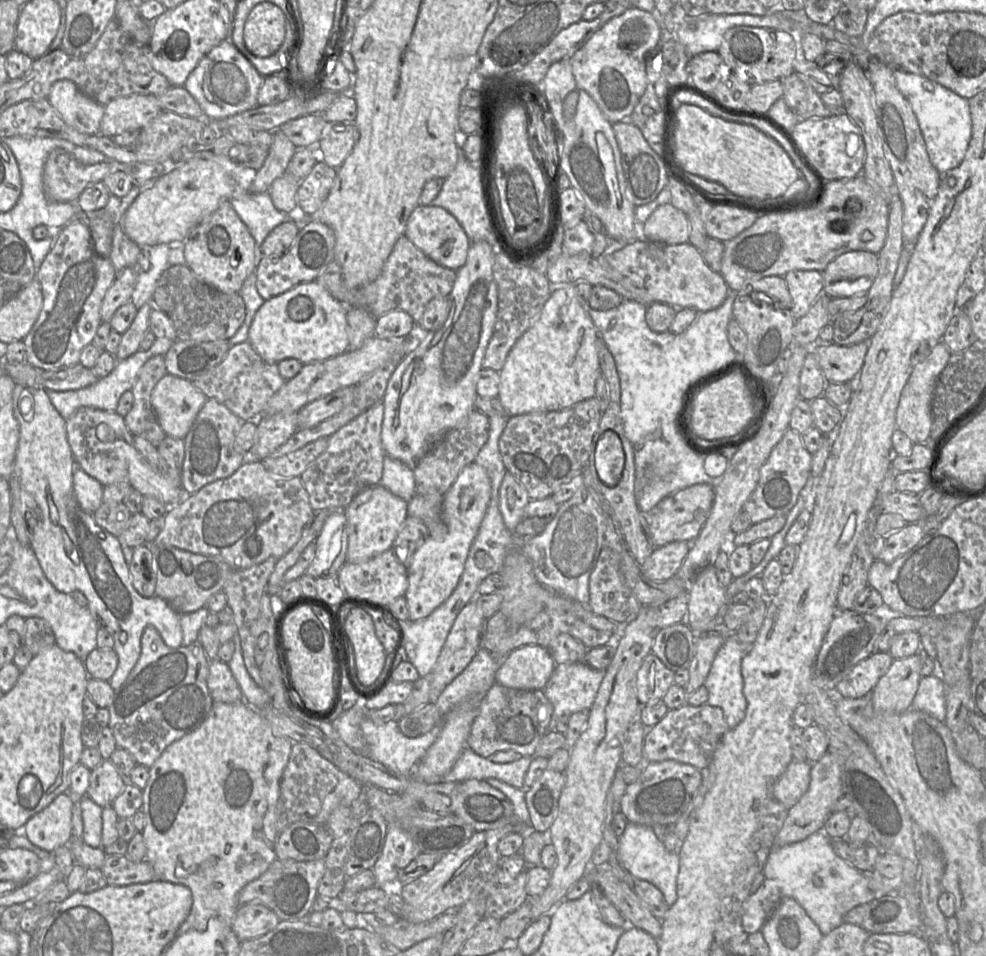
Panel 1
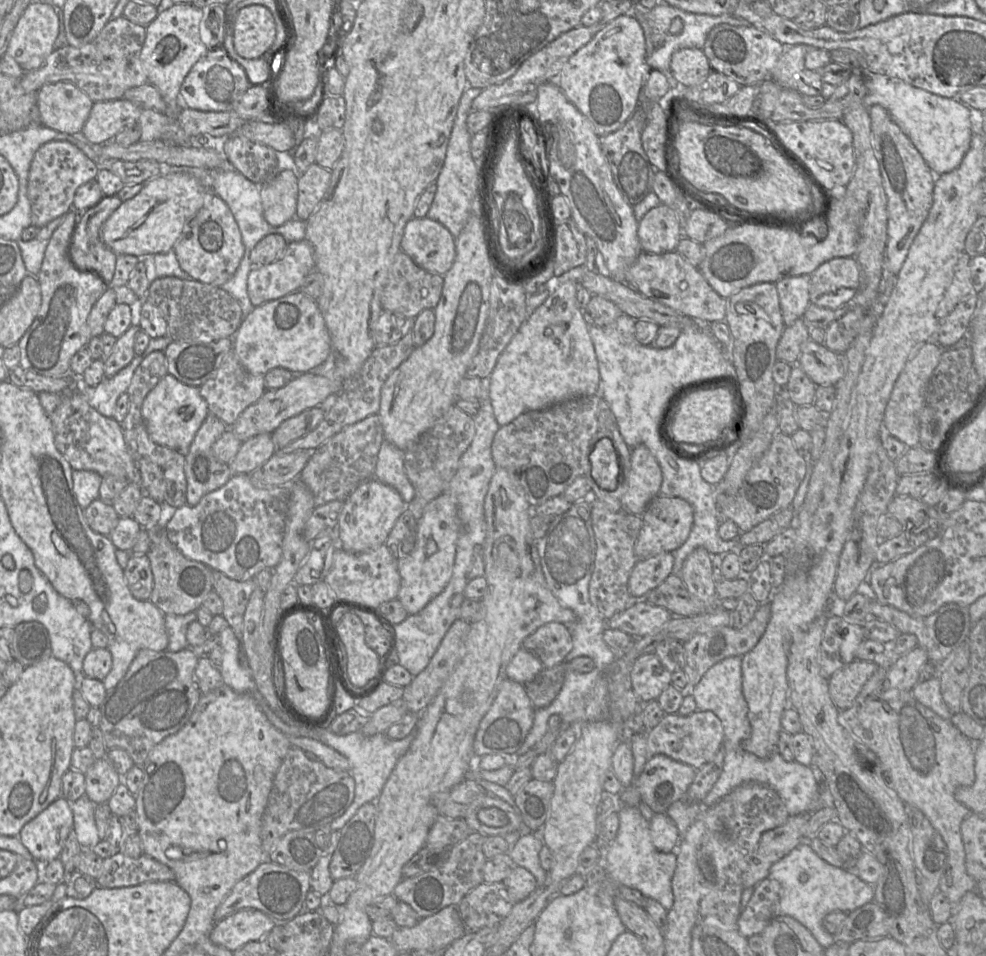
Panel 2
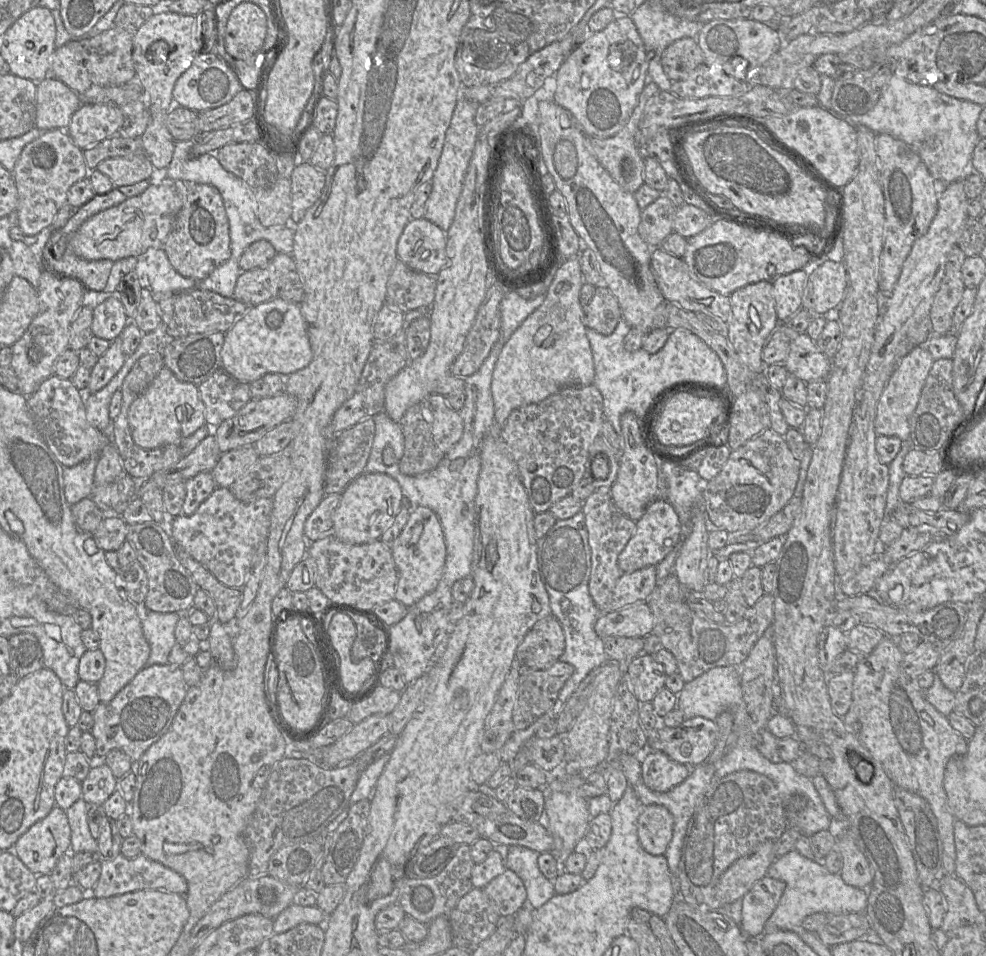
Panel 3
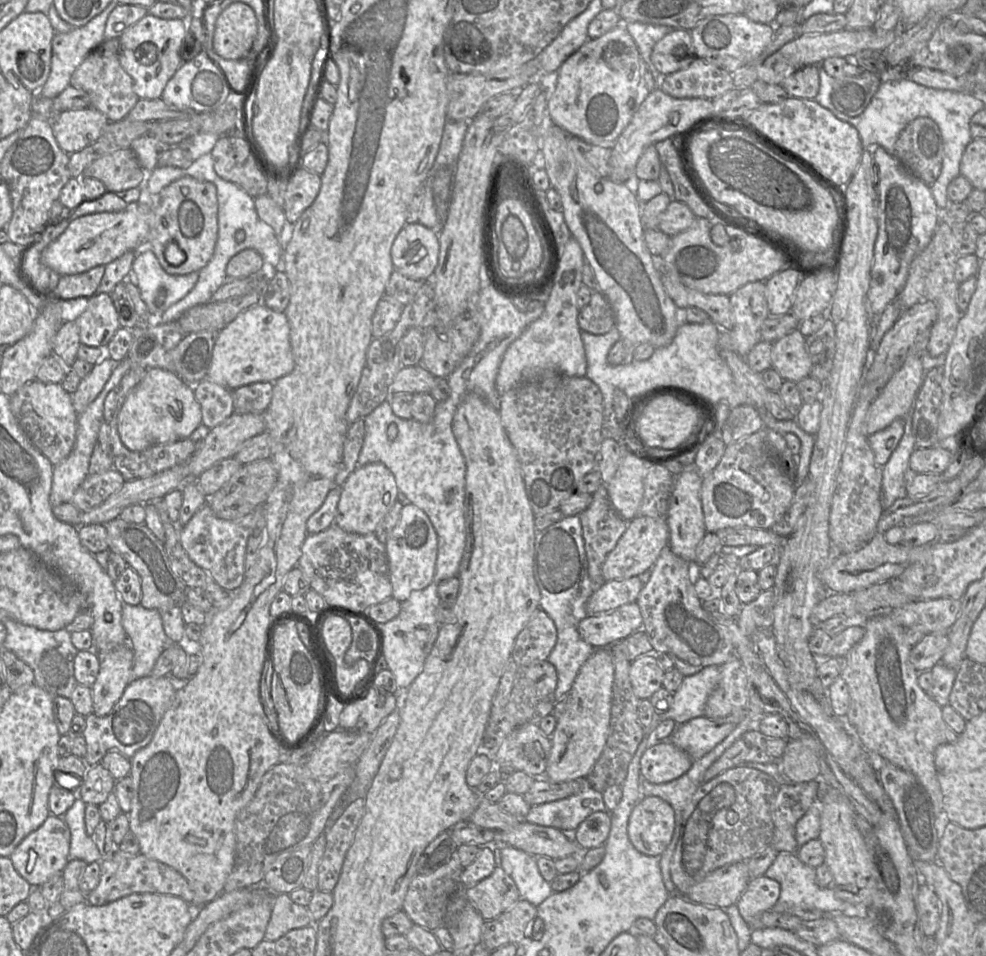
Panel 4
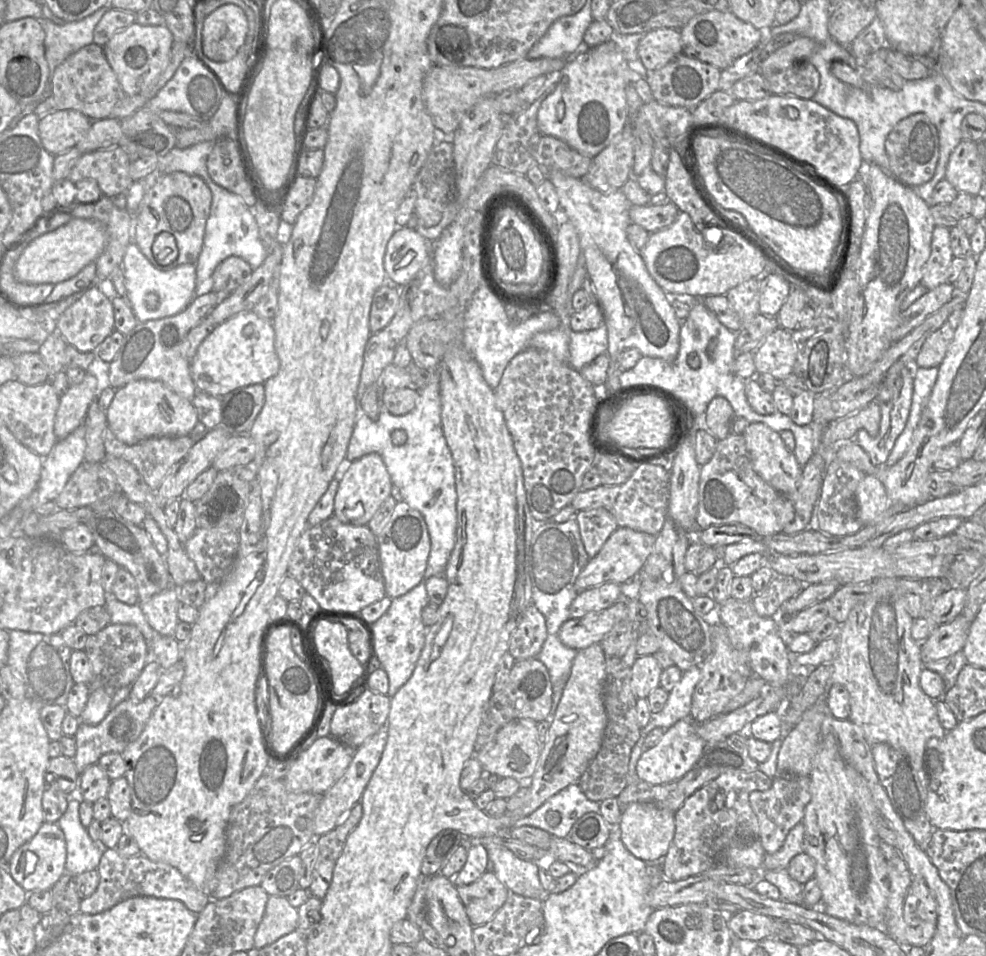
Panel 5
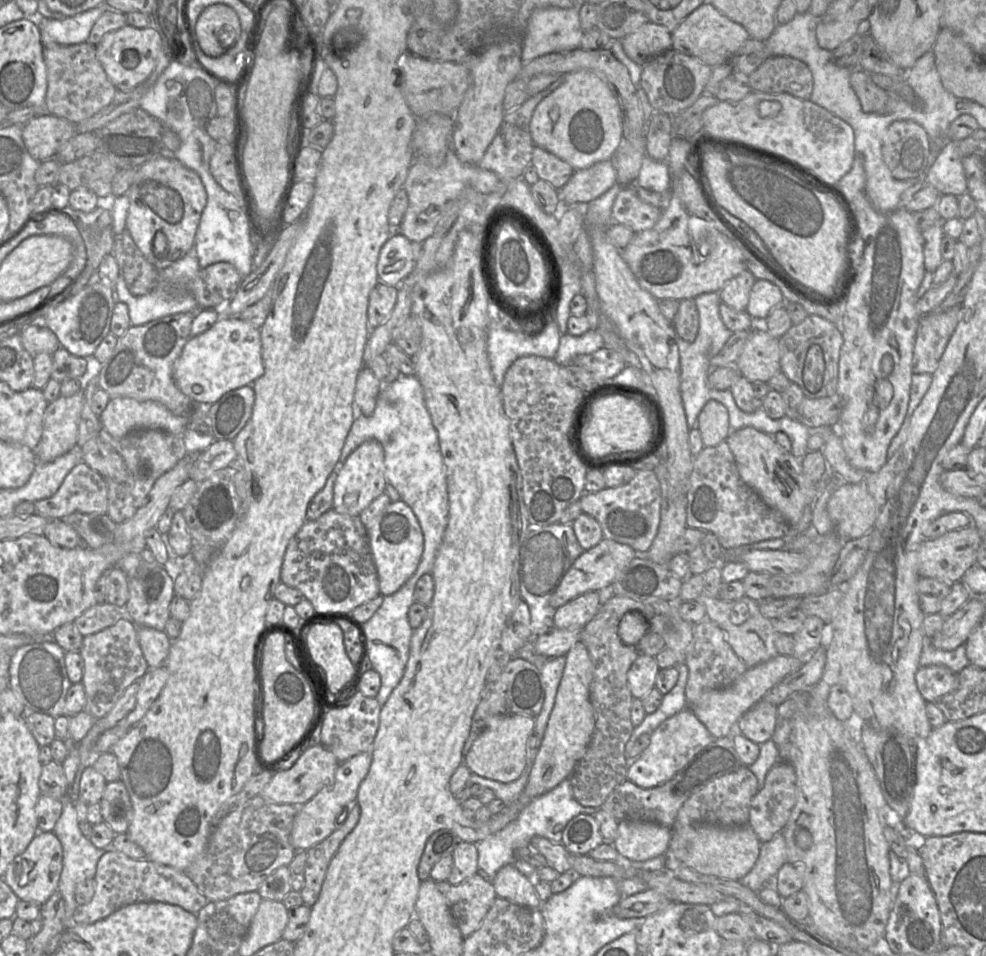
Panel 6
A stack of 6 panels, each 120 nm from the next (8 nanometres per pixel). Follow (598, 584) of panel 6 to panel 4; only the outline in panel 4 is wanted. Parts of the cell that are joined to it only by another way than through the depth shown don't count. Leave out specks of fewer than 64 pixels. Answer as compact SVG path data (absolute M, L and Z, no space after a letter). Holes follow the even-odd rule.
M640 516L628 521L626 531L618 540L615 548L607 555L602 565L604 580L624 580L642 575L647 570L650 570L662 549L669 545L669 537L670 532L666 518Z

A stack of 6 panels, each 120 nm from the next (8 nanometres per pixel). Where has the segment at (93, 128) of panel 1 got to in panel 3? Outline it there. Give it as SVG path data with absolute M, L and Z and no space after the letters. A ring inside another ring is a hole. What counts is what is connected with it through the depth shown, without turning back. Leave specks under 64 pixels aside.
M48 76L37 83L34 127L41 131L65 130L81 105L75 91L60 80Z

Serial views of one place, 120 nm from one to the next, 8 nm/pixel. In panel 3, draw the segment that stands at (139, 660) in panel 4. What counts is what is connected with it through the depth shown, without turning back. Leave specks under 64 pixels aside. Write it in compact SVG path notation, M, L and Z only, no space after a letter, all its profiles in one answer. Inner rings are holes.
M146 611L143 613L142 630L150 646L150 655L146 666L167 664L168 656L177 643L175 627L185 613L163 613Z

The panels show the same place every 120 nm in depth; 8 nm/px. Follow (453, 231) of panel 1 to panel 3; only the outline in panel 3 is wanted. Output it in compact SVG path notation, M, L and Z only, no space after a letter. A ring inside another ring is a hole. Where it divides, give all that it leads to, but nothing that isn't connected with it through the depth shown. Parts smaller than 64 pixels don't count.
M426 218L410 219L396 251L409 268L437 276L446 263L446 232Z

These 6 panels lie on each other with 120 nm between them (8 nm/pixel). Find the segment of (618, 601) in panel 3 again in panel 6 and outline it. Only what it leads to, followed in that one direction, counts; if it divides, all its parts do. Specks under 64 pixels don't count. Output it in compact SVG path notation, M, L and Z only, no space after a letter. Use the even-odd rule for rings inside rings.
M597 591L584 593L563 606L554 615L554 627L560 629L581 629L593 619L601 606Z

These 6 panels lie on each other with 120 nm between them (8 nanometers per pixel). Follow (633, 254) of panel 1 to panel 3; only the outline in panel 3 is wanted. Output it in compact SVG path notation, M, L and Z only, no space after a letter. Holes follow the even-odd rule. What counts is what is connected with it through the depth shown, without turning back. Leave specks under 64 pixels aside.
M660 247L652 248L651 268L665 301L677 304L687 311L712 314L726 323L729 321L731 317L730 296L715 292L693 278L682 258L673 256Z

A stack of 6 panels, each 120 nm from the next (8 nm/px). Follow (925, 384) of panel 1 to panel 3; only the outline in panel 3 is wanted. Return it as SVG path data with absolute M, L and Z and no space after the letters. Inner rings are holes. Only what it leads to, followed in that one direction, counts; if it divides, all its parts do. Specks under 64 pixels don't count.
M925 346L914 347L905 355L887 381L876 406L874 428L877 435L895 436L903 442L910 438L910 417L915 411L934 359Z

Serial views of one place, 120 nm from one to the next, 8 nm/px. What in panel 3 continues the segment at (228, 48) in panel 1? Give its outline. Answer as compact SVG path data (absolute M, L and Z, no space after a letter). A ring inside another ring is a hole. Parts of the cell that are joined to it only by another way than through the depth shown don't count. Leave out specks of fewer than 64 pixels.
M209 52L195 56L190 67L177 79L172 95L174 106L202 112L227 104L242 89L231 65L216 52Z

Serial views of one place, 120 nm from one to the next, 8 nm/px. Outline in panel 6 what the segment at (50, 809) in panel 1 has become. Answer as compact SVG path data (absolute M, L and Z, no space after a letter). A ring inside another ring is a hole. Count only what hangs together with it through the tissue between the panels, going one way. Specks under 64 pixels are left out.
M38 831L27 849L9 864L4 880L20 900L43 905L58 889L62 869L63 848L60 840L52 831Z

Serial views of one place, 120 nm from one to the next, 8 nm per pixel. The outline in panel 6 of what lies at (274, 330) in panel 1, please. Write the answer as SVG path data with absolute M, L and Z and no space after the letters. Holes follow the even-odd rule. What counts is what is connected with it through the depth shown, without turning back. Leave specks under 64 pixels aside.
M222 316L205 332L190 336L173 364L176 386L198 404L213 404L225 393L253 384L263 374L260 328L235 316Z

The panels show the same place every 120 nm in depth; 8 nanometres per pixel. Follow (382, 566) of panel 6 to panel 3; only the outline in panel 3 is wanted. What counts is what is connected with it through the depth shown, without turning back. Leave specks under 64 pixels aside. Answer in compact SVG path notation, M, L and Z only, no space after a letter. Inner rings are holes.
M418 506L411 509L408 521L391 548L398 570L395 599L411 607L438 585L445 565L446 545L438 516L430 508Z

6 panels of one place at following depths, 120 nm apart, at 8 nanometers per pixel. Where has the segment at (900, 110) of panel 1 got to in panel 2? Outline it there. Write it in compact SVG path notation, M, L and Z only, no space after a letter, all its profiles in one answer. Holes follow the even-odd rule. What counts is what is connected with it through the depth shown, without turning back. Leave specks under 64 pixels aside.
M873 105L869 108L869 113L872 128L872 146L880 165L883 187L887 196L887 270L898 276L910 247L932 208L937 176L910 138L883 106Z

